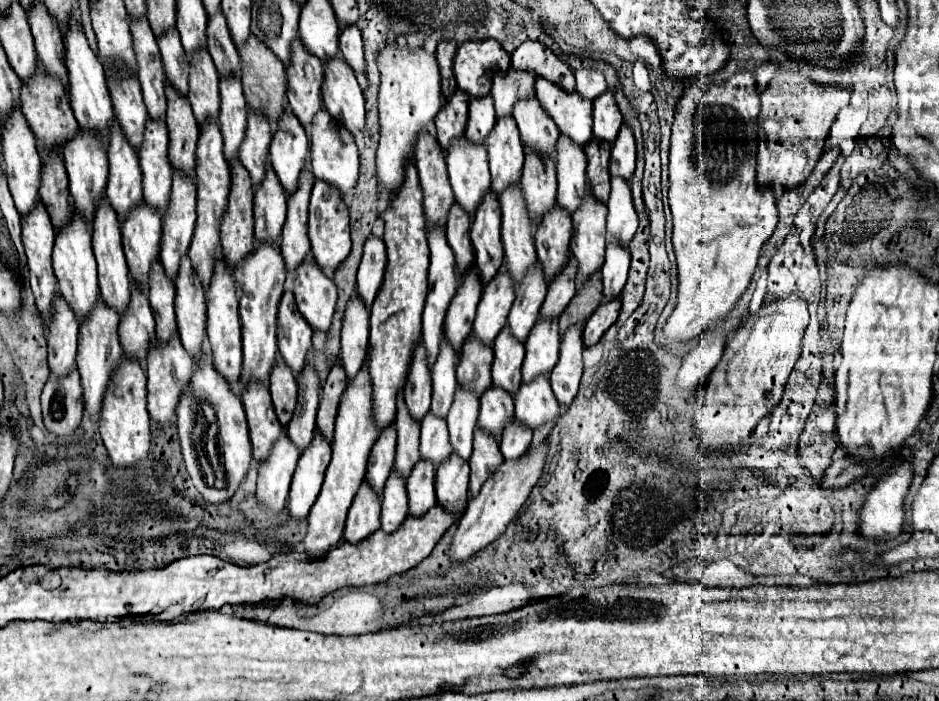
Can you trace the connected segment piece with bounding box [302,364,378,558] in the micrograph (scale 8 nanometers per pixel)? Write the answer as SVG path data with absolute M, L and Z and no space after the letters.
M364 364L364 368L358 372L358 376L352 380L352 384L348 384L348 388L342 396L342 404L338 408L338 420L336 420L336 428L334 428L332 460L326 468L326 478L324 478L320 496L308 514L308 532L302 540L302 548L312 558L324 556L330 548L334 548L340 542L348 508L364 480L368 454L370 454L376 438L378 438L378 430L374 428L374 420L372 420L372 386L370 386L370 376L368 376L366 364Z

